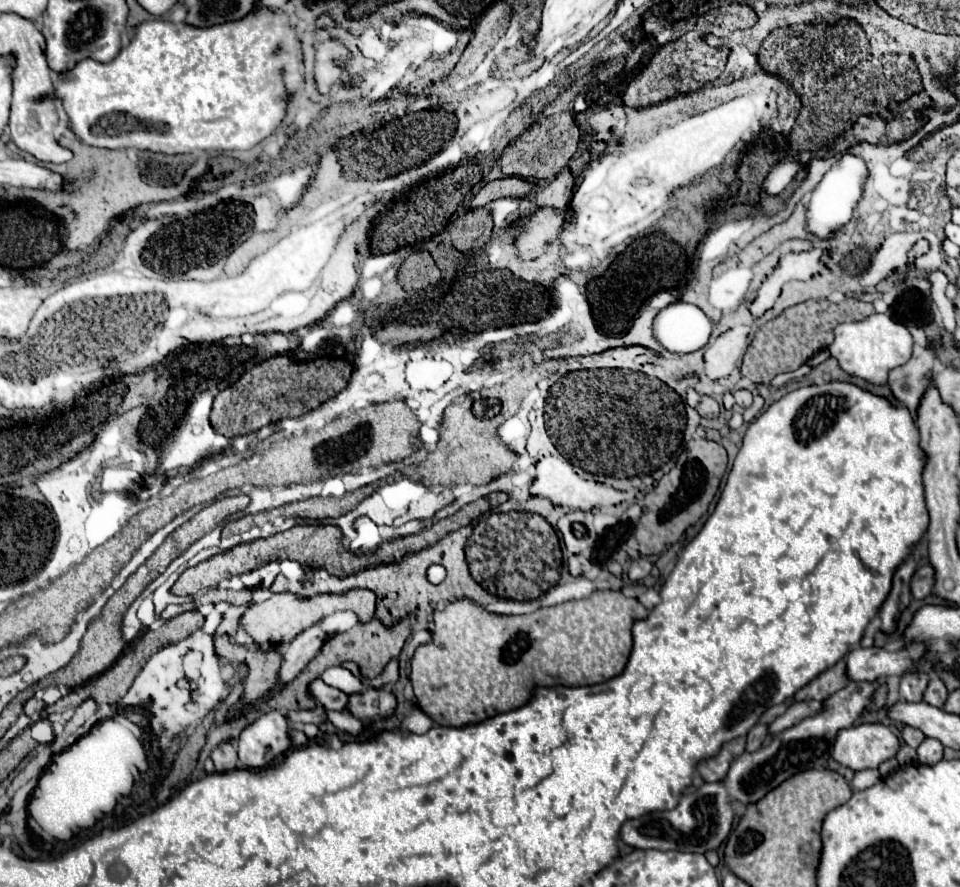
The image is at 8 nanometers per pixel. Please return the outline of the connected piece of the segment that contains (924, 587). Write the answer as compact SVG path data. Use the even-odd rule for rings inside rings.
M922 565L916 569L914 577L912 577L912 595L916 599L924 599L932 593L934 589L934 569L930 565Z

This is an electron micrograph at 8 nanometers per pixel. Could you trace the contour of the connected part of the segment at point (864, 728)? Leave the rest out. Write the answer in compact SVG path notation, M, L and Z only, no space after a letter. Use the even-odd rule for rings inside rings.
M862 723L838 731L832 759L854 771L876 769L882 761L894 757L898 747L898 737L886 725Z

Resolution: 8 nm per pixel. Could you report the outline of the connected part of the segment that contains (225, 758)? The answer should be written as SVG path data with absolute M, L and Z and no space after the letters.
M220 743L220 745L212 751L212 761L214 761L218 773L234 771L234 769L236 769L236 763L238 763L236 747L234 747L232 743Z

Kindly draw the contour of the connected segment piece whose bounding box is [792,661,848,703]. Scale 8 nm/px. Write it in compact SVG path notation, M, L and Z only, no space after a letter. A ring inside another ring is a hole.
M840 661L838 665L834 665L832 669L828 669L826 673L820 673L814 681L810 681L806 687L802 687L792 701L800 703L800 701L824 701L826 697L830 697L832 693L836 693L838 689L842 689L848 683L848 679L844 677L844 661Z

